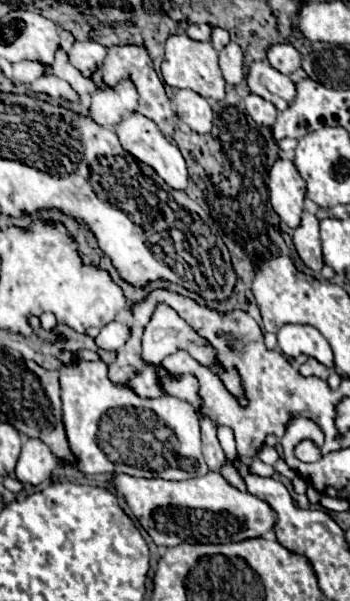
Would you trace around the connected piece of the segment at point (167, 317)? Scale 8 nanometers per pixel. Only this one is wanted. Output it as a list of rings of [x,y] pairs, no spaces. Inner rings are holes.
[[[157,303],[143,329],[143,359],[159,363],[177,349],[187,349],[203,365],[215,365],[215,349],[211,349],[211,345],[207,345],[207,341],[203,341],[169,305]]]

